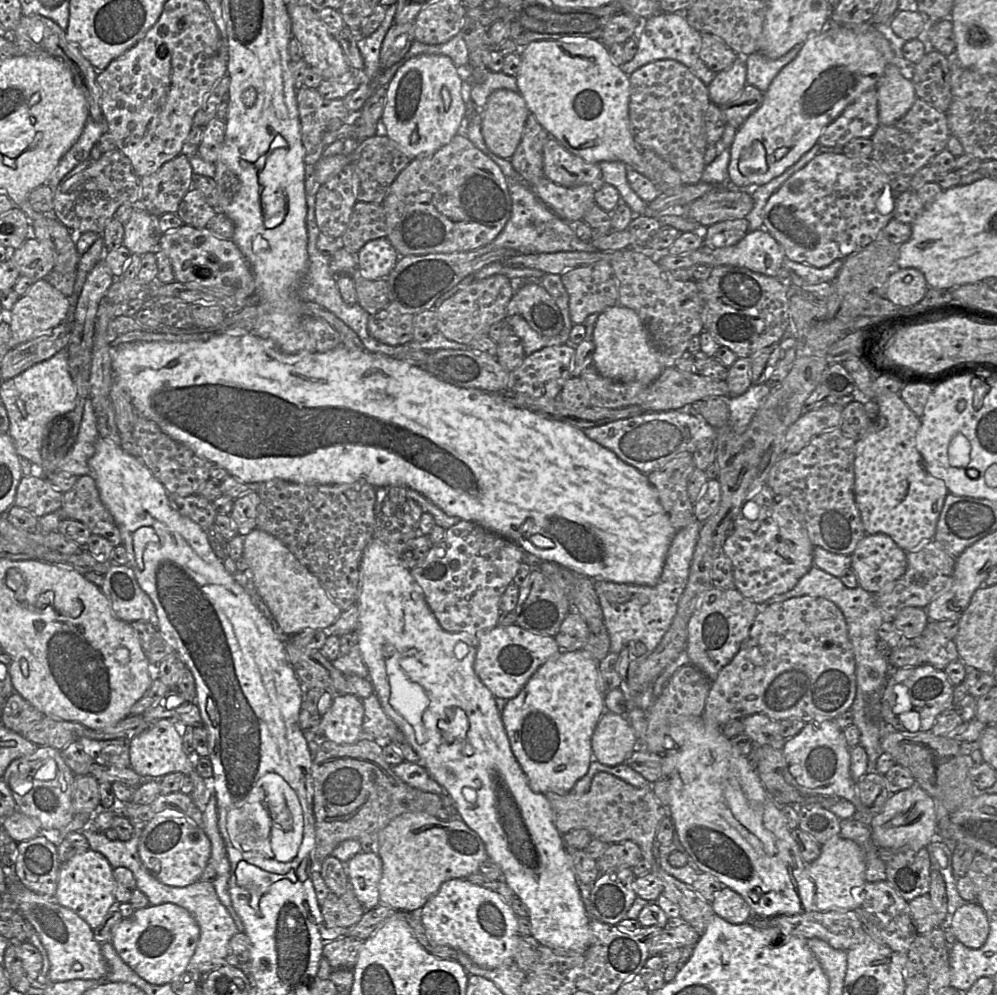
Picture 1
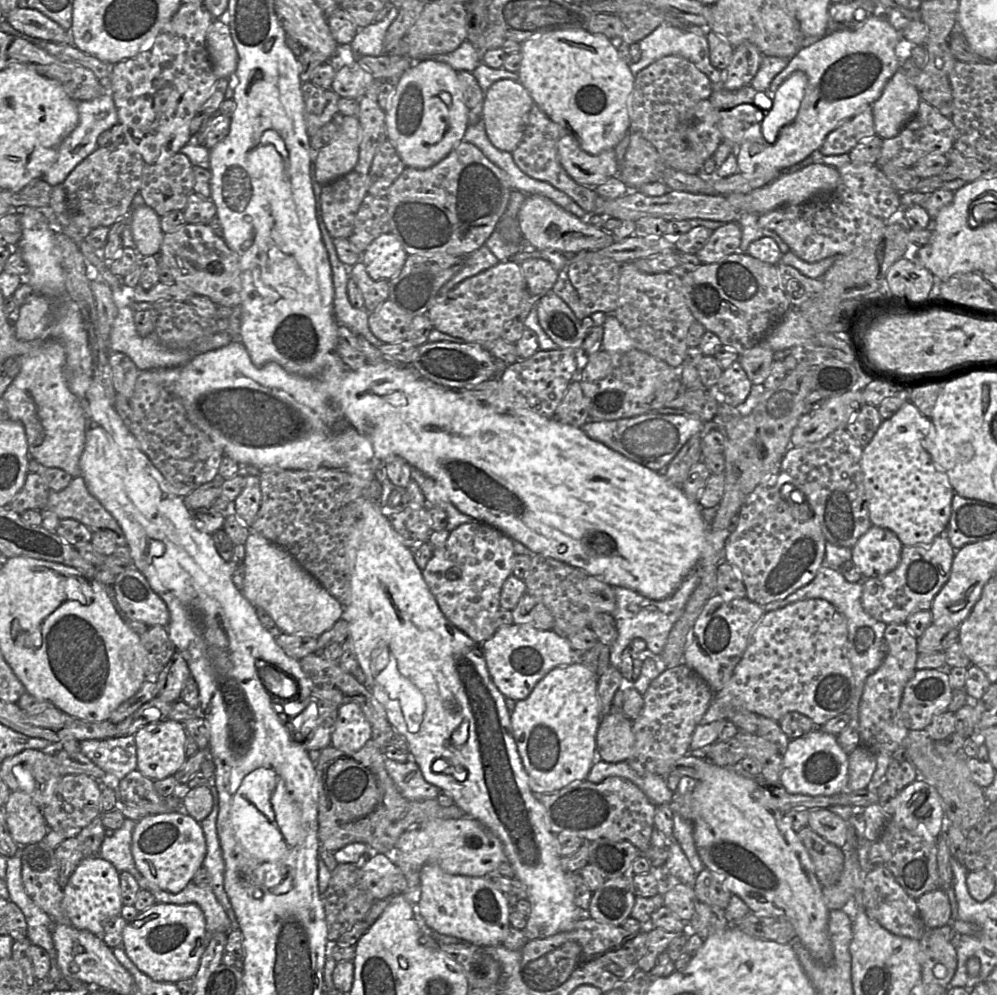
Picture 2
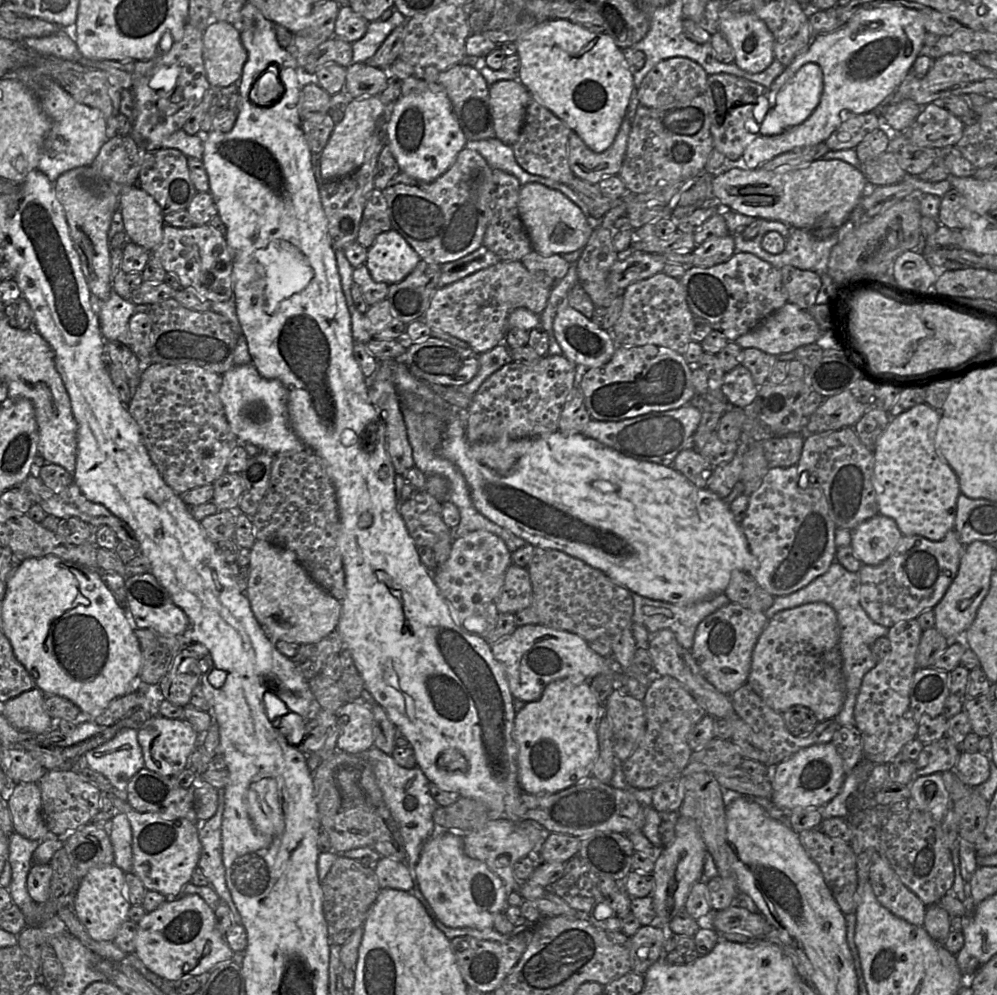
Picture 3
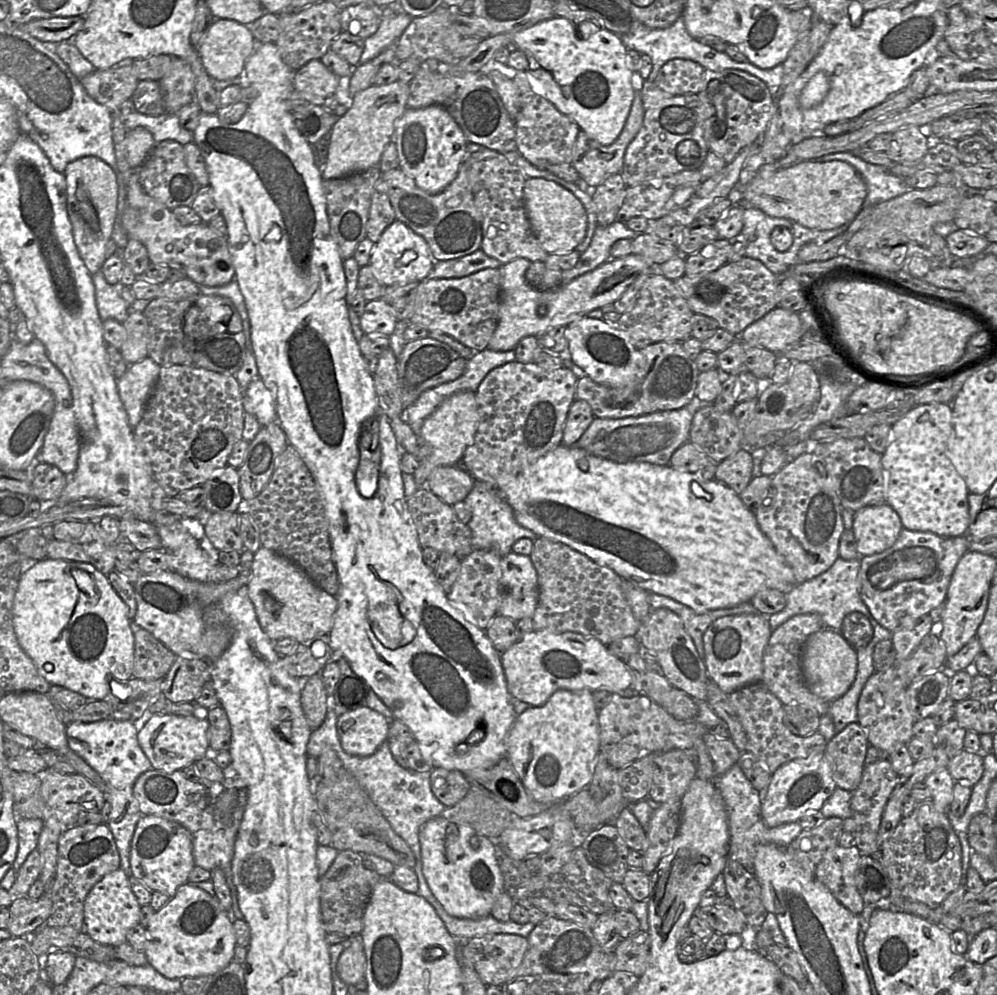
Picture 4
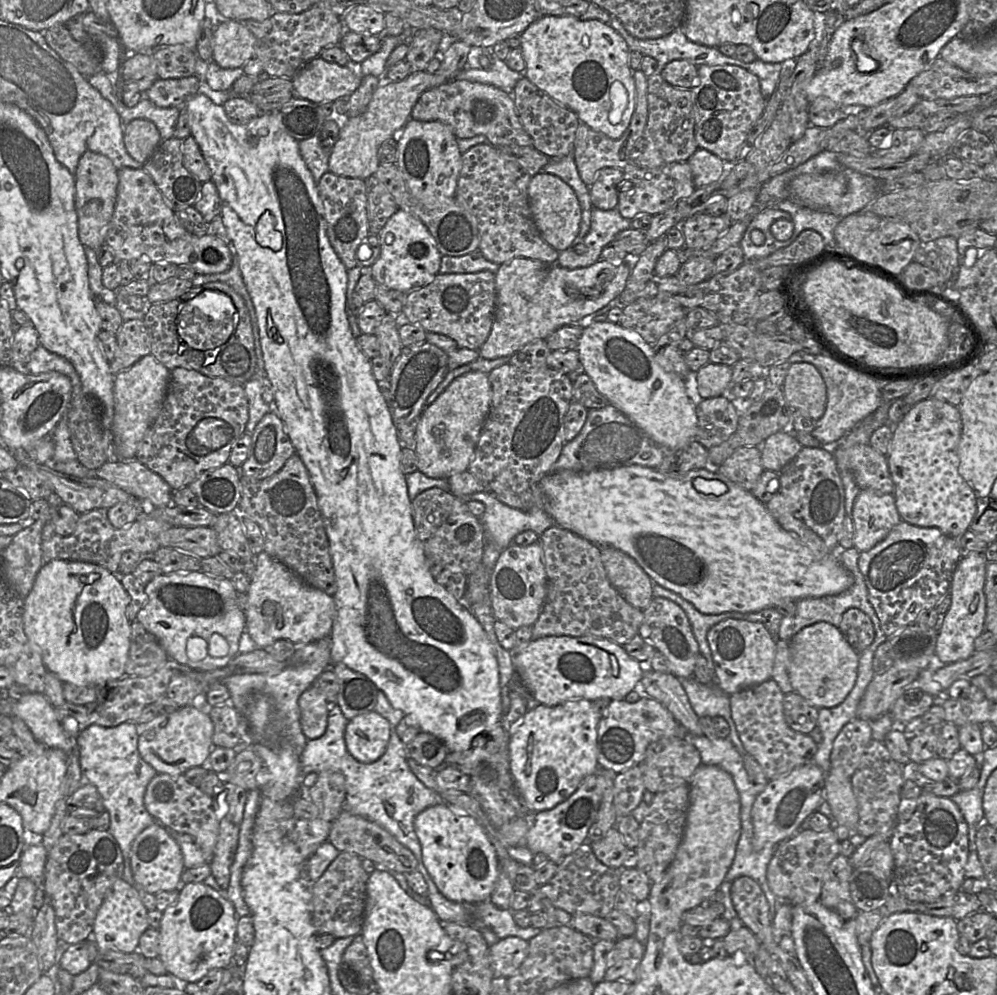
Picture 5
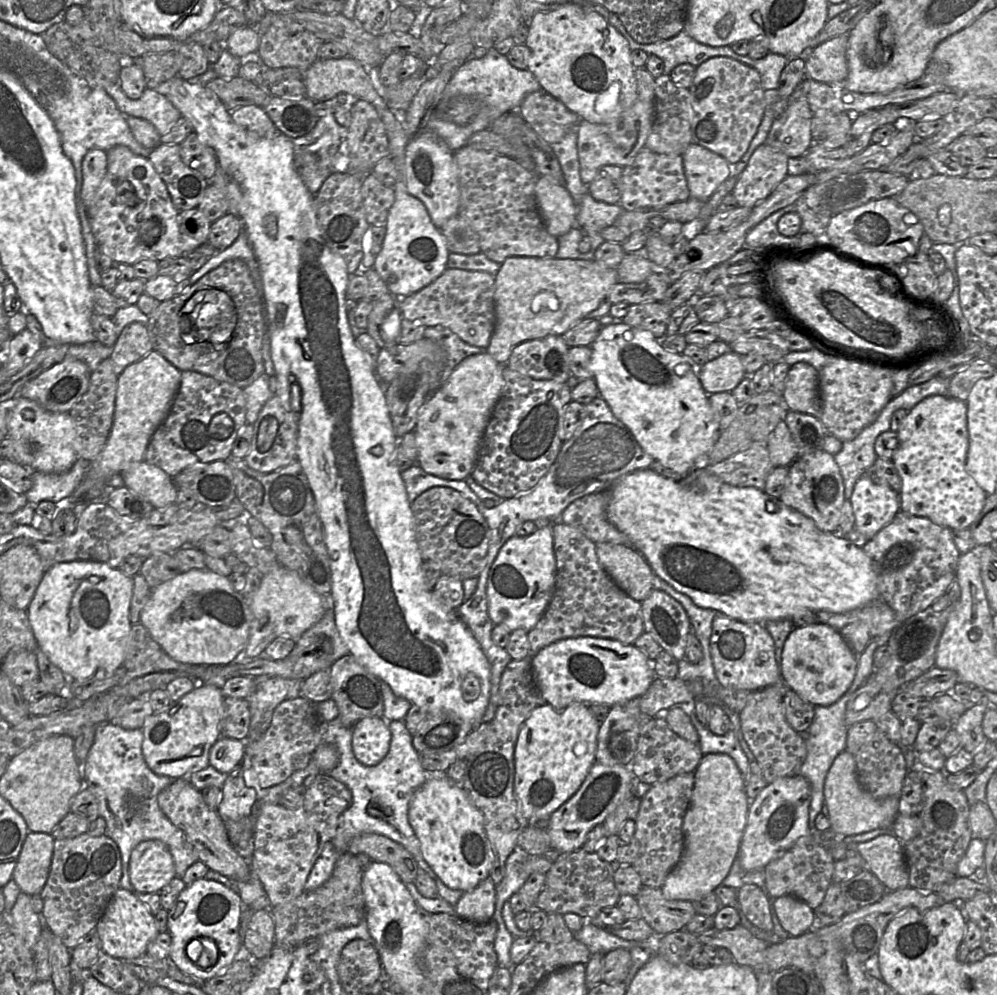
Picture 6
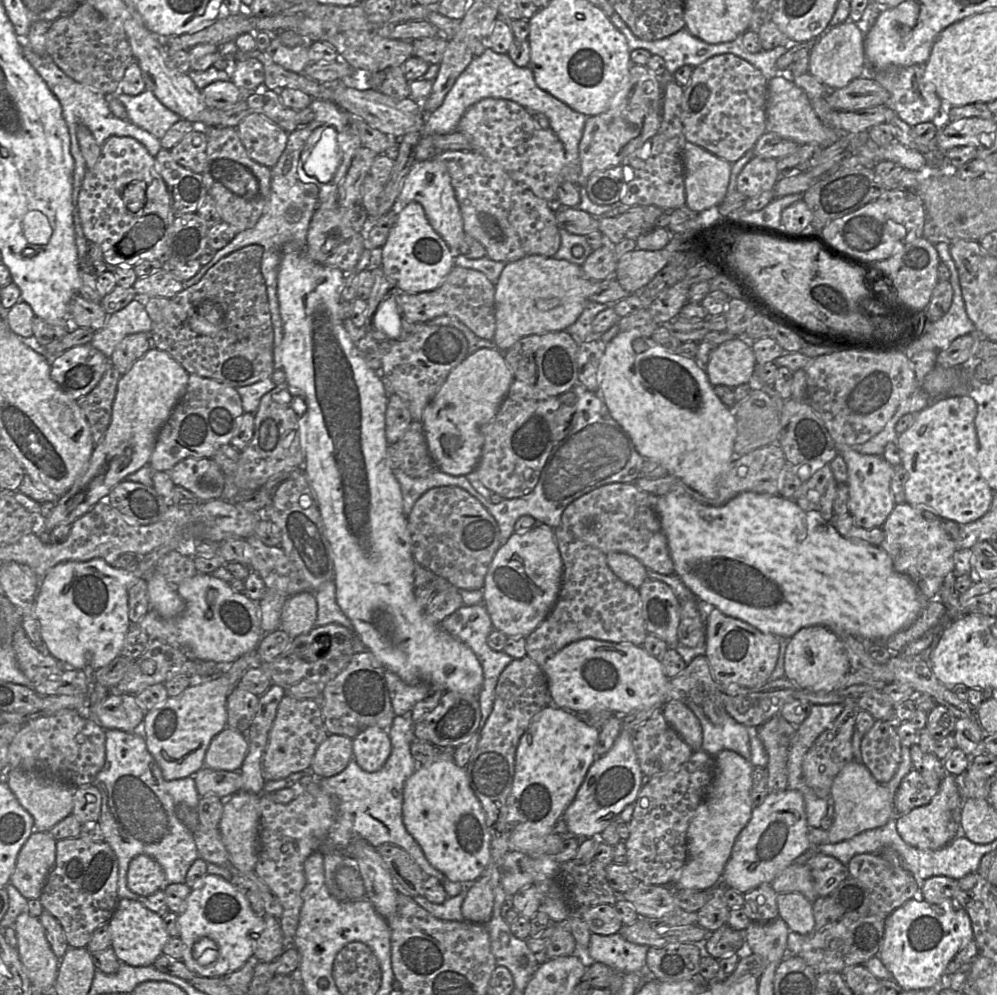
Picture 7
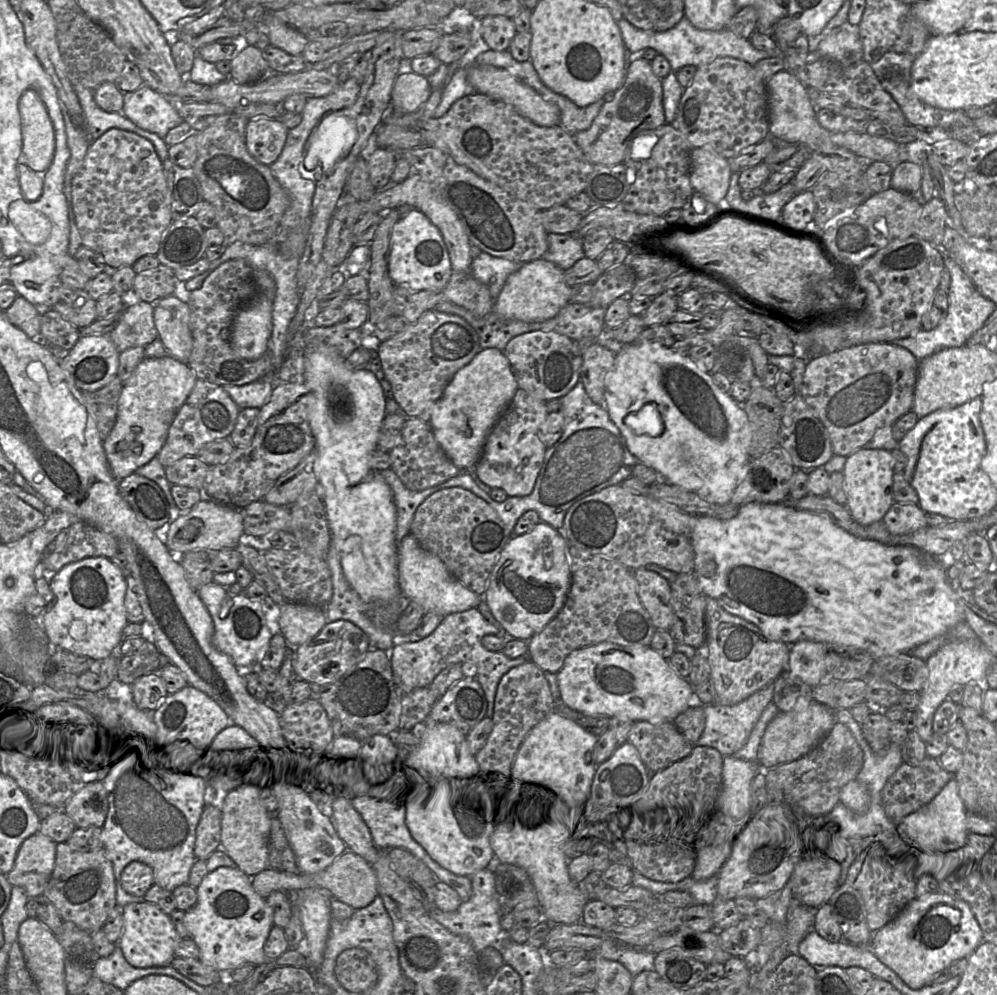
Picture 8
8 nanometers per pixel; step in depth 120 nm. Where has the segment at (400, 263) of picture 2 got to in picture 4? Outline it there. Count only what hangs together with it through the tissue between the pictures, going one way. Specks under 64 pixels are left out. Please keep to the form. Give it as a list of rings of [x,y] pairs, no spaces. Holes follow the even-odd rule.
[[[394,220],[375,243],[370,258],[370,268],[374,277],[383,286],[403,286],[420,283],[427,279],[434,268],[434,259],[426,240],[399,220]],[[406,250],[413,250],[417,258],[408,265],[397,266],[397,261]]]

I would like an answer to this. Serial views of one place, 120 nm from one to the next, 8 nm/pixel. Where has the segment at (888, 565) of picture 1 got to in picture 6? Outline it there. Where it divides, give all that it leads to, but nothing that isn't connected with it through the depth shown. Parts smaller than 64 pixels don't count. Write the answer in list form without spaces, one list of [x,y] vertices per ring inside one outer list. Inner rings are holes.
[[[871,472],[856,482],[850,498],[855,528],[867,540],[892,522],[900,510],[899,494]]]

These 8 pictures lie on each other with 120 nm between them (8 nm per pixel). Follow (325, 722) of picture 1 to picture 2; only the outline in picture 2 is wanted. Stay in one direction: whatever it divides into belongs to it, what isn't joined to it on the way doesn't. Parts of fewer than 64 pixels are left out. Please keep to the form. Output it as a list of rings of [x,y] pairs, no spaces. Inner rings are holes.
[[[355,703],[338,707],[337,721],[331,735],[331,745],[339,750],[354,752],[371,740],[372,729],[362,709]]]

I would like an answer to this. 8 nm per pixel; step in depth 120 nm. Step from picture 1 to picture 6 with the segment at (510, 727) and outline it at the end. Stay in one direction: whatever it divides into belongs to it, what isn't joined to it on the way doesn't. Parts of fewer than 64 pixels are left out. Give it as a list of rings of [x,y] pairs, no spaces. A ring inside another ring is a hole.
[[[579,702],[565,708],[546,703],[536,707],[522,724],[514,748],[514,793],[529,825],[549,818],[579,789],[596,760],[600,724],[589,705]]]

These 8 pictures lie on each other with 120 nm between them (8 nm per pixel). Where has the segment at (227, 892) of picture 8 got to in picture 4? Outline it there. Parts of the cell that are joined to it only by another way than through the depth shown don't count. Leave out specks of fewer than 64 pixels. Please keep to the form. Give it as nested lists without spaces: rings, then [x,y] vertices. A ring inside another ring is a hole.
[[[190,883],[180,886],[175,896],[151,917],[146,931],[144,953],[148,964],[168,979],[212,976],[233,961],[236,938],[228,913],[221,908],[215,895],[211,896]]]

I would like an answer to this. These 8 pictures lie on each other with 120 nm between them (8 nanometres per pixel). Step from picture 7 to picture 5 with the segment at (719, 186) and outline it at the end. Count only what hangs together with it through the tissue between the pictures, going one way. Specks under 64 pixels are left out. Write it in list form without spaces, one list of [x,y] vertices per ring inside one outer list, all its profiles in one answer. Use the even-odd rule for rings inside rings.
[[[698,148],[687,162],[696,188],[720,181],[727,172],[727,164],[703,148]]]

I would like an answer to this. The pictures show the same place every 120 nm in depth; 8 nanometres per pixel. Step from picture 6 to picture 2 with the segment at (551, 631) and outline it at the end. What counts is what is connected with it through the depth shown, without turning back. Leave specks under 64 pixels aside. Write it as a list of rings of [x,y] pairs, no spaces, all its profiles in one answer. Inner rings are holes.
[[[531,554],[531,565],[523,579],[526,592],[539,599],[554,618],[553,631],[560,636],[569,636],[574,632],[589,627],[598,613],[613,614],[616,597],[611,585],[606,584],[585,571],[564,562]]]

